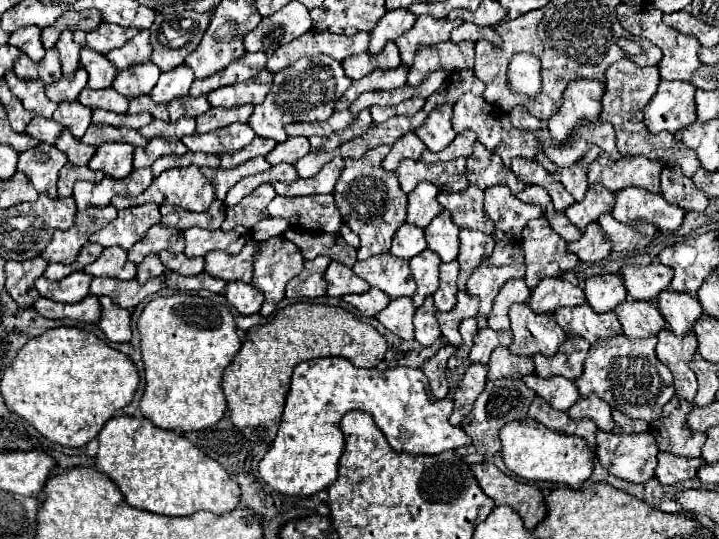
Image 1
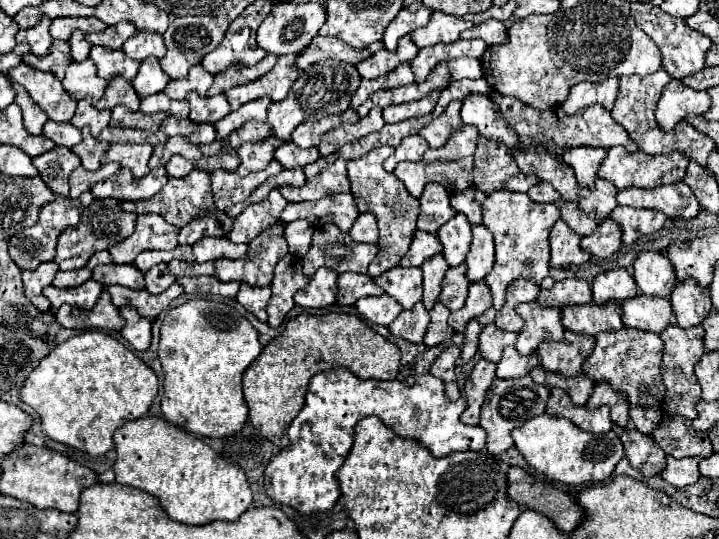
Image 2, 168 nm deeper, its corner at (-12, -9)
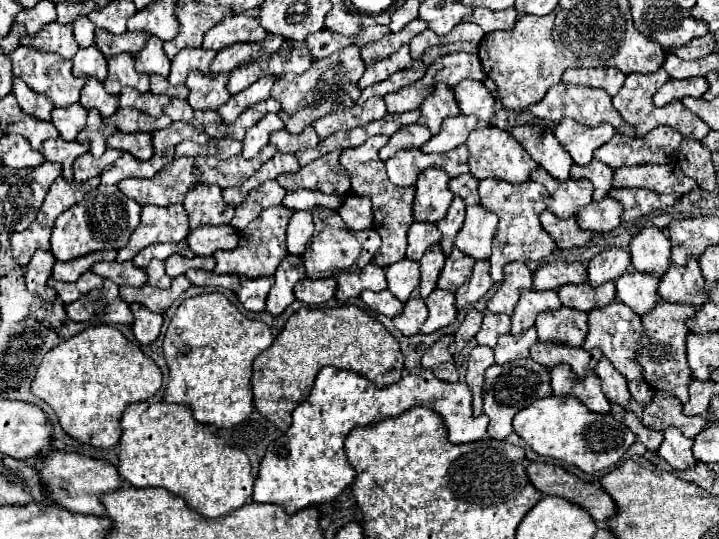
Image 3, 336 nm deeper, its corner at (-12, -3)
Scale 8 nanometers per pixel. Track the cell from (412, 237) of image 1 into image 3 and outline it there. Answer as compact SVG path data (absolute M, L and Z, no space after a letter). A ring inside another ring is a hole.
M412 223L412 227L408 229L408 251L406 257L408 259L416 259L420 261L422 255L440 241L440 231L436 225L432 223Z

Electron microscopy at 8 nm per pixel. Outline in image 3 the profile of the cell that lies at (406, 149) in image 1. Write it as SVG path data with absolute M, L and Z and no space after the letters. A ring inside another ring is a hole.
M414 123L414 125L406 125L402 129L398 129L390 141L380 149L380 159L386 161L388 157L392 157L396 151L400 149L408 149L408 147L422 147L428 139L430 139L430 131L426 125Z

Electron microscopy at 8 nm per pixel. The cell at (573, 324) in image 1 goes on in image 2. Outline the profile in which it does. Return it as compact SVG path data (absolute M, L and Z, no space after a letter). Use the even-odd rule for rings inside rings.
M614 303L608 307L598 305L580 305L580 307L566 307L562 311L562 325L568 331L596 337L598 333L610 333L624 327L620 309Z

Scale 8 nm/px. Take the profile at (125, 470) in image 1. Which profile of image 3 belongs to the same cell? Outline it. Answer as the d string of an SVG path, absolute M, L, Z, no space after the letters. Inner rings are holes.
M134 403L122 415L118 473L134 487L162 487L180 495L190 509L204 517L222 517L252 497L254 475L248 457L228 447L206 425L192 417L188 405Z

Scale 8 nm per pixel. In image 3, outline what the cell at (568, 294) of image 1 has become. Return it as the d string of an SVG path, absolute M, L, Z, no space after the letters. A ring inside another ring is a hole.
M552 261L540 265L534 273L534 289L558 289L560 285L568 283L584 283L586 281L586 267L582 263L566 263L566 261Z

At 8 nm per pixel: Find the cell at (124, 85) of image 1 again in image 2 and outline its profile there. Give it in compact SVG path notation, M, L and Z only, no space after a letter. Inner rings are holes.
M148 57L148 59L144 59L144 61L140 63L140 71L138 71L138 75L134 77L132 87L136 89L138 97L144 99L144 97L148 97L148 95L154 95L154 93L164 91L168 83L170 83L170 77L162 71L160 63L158 63L156 59Z

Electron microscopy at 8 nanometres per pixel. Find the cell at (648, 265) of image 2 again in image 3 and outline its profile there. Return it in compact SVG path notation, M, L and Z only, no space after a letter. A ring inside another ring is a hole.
M644 227L630 241L630 261L636 271L662 275L670 265L670 241L658 227Z

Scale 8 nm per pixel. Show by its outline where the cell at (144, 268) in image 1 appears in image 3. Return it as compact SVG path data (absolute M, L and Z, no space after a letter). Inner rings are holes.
M152 259L150 265L146 267L146 273L148 273L148 283L154 285L154 287L166 289L170 285L170 281L172 281L164 271L164 261L160 261L160 259Z

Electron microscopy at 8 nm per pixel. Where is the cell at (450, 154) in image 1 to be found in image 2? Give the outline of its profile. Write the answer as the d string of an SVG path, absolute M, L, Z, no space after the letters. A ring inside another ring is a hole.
M464 125L462 131L458 131L456 135L452 135L452 139L448 139L448 143L440 149L428 149L424 155L424 163L436 163L436 161L454 161L454 159L464 159L464 157L472 157L476 151L476 143L478 143L480 133L476 131L476 127L468 127Z

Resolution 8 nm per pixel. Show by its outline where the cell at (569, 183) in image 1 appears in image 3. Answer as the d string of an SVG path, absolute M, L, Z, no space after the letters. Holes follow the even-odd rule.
M562 119L554 125L554 137L578 165L588 165L592 161L594 149L608 143L614 135L616 129L610 123L600 123L598 127L586 127L574 119Z

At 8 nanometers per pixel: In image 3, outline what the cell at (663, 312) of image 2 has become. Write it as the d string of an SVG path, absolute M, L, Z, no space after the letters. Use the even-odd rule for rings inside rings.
M630 269L616 281L616 297L638 315L648 313L660 301L656 289L658 277L652 273L636 273Z

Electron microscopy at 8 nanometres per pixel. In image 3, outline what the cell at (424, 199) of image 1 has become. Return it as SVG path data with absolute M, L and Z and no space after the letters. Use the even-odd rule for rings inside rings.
M438 167L424 169L418 175L414 185L416 195L414 195L414 207L412 207L414 221L436 223L446 215L454 199L454 193L448 189L448 181L450 181L448 173Z

